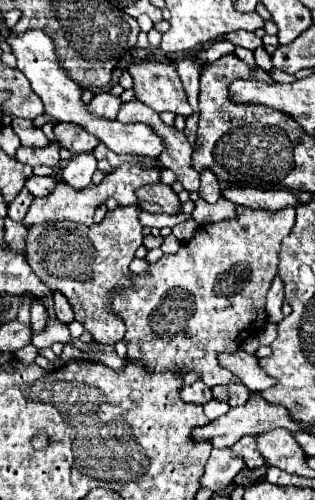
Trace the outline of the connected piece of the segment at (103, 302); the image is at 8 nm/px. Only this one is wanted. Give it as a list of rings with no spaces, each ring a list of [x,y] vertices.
[[[120,205],[114,211],[108,211],[100,225],[92,225],[92,227],[72,223],[72,221],[58,221],[58,223],[30,227],[28,229],[28,241],[26,241],[28,243],[26,259],[28,259],[28,265],[32,267],[32,271],[52,292],[64,293],[68,303],[72,305],[74,321],[82,323],[88,329],[88,333],[92,335],[92,341],[98,341],[98,343],[104,343],[104,345],[114,345],[114,343],[122,341],[126,327],[118,317],[114,317],[110,313],[108,293],[116,287],[126,287],[126,285],[130,287],[132,285],[128,265],[134,259],[136,249],[142,245],[142,239],[144,239],[144,235],[142,235],[142,225],[138,221],[138,209],[134,205],[128,205],[128,207]]]

